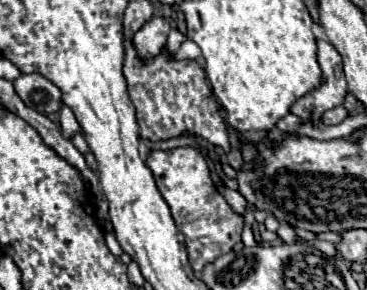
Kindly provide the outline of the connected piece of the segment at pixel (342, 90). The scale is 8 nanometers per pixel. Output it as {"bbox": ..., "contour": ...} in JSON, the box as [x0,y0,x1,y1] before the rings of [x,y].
{"bbox":[291,40,347,120],"contour":[[[317,40],[317,48],[317,60],[323,72],[321,86],[305,94],[305,98],[299,98],[291,110],[295,116],[303,120],[319,120],[327,110],[343,106],[347,96],[347,82],[339,52],[323,40]]]}

